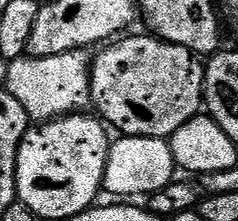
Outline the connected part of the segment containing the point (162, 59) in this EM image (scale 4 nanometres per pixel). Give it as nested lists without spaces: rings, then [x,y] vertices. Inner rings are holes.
[[[151,34],[132,35],[125,35],[119,42],[109,43],[95,53],[97,56],[94,56],[90,64],[91,107],[97,108],[95,111],[102,117],[103,123],[113,129],[116,127],[117,133],[125,136],[149,136],[159,140],[170,138],[179,128],[186,126],[190,118],[201,115],[204,104],[205,65],[195,52],[182,46],[171,44]]]

